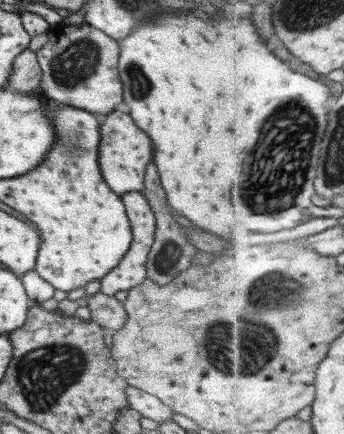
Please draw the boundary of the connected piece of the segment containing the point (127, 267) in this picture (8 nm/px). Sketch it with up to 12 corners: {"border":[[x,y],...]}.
{"border":[[145,196],[120,197],[132,231],[132,244],[100,281],[114,296],[147,279],[154,244],[155,216]]}

